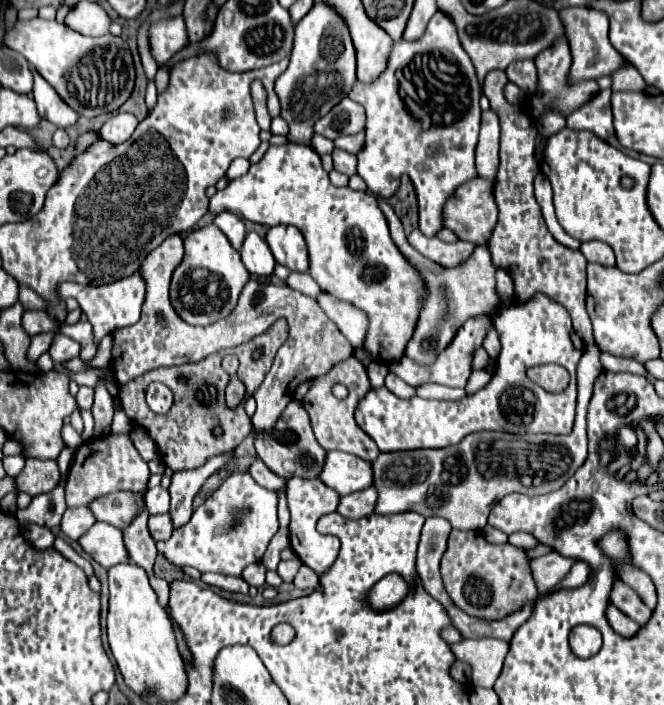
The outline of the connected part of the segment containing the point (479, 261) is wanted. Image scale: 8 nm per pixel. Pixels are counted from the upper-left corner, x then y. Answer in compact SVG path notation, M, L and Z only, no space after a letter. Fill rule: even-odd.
M378 198L378 202L380 202L380 208L382 208L382 212L384 212L386 220L388 220L392 240L396 242L400 252L422 272L422 276L426 278L426 286L428 286L428 298L426 298L424 308L420 312L416 332L414 332L412 340L406 346L406 356L412 358L414 362L422 364L422 366L434 364L438 354L452 342L458 328L470 316L485 315L492 320L492 328L490 328L482 346L495 360L500 353L501 344L499 336L494 330L493 318L494 312L498 310L500 298L496 294L496 284L494 284L496 268L494 268L494 264L490 260L488 246L476 246L476 250L472 252L472 256L468 256L468 260L464 260L464 264L458 264L456 268L444 268L444 266L436 264L434 260L428 260L426 256L420 256L420 252L416 252L416 248L412 248L408 244L402 222L398 220L392 206L384 198Z

